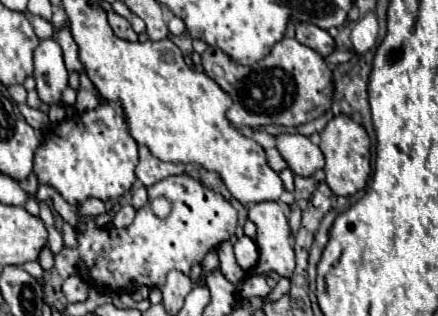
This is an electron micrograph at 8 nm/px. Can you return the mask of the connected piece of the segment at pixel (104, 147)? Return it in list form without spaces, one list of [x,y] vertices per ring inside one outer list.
[[[101,105],[47,129],[35,153],[33,171],[41,183],[51,183],[67,203],[77,205],[89,197],[107,201],[125,195],[135,185],[135,167],[137,143],[125,119],[111,105]]]

